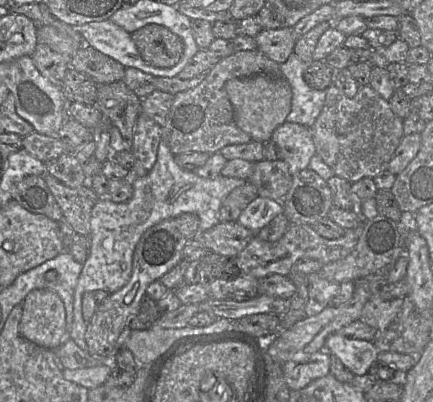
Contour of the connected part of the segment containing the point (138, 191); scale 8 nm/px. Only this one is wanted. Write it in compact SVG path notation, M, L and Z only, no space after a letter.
M162 139L158 146L157 160L152 170L143 177L131 179L133 195L126 202L115 203L100 197L91 212L90 251L82 266L73 300L73 321L70 338L87 351L85 341L87 323L82 315L82 297L85 292L103 290L114 293L125 286L132 275L133 255L141 236L152 226L181 214L192 213L199 217L199 234L220 222L220 208L229 195L247 180L219 175L214 179L200 177L193 171L179 167L175 155Z

